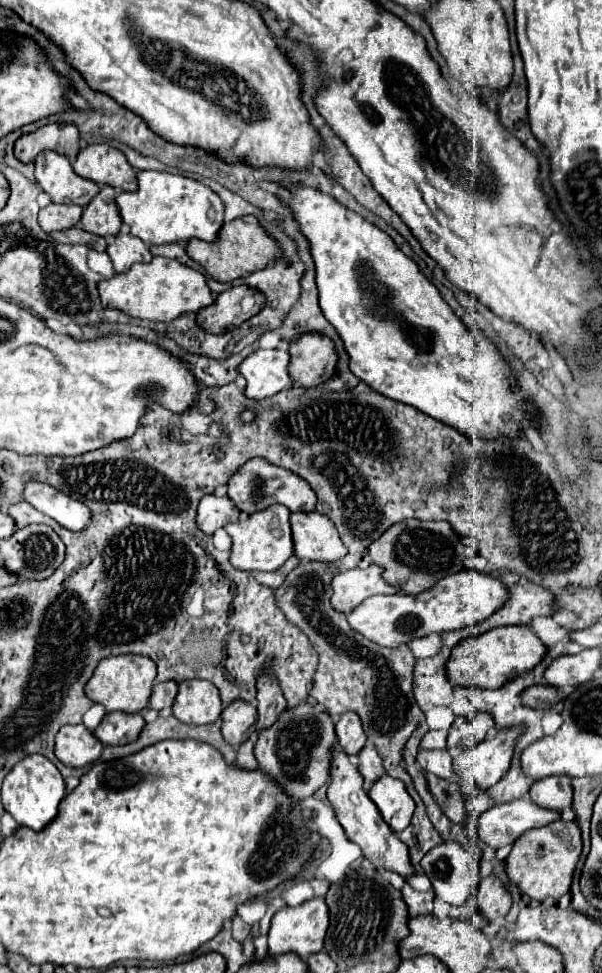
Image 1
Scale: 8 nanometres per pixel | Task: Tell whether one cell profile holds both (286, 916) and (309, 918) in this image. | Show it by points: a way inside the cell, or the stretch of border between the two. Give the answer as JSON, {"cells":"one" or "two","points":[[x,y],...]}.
{"cells":"one","points":[[298,915]]}

